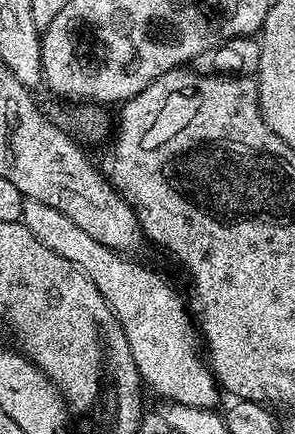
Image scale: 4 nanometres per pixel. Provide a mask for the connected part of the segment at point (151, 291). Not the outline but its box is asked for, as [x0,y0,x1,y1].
[21,199,221,409]

